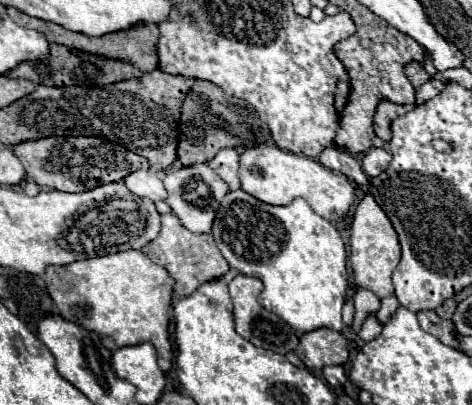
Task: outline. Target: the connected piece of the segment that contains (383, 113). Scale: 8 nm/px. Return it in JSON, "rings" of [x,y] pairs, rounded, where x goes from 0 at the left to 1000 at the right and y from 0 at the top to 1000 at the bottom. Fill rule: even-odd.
{"rings":[[[805,249],[801,269],[797,269],[797,284],[792,284],[792,323],[797,333],[809,343],[809,348],[826,348],[826,304],[873,274],[877,259],[839,259],[839,254],[826,254],[826,249]]]}

